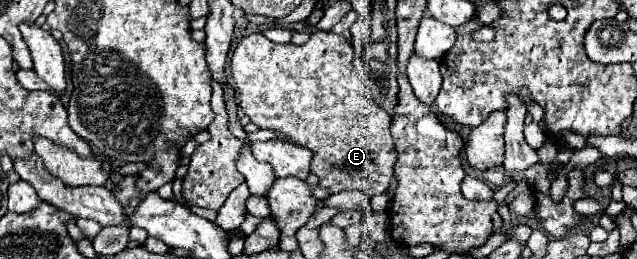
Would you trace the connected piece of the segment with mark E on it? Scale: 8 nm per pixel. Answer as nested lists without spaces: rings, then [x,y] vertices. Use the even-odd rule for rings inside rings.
[[[317,30],[303,46],[293,46],[275,44],[263,34],[251,34],[235,48],[231,56],[231,74],[239,90],[239,104],[253,124],[263,130],[279,130],[313,152],[311,172],[319,176],[319,186],[329,188],[333,194],[341,190],[359,190],[374,196],[388,190],[397,162],[391,138],[391,116],[373,102],[371,92],[353,66],[353,46],[349,40],[333,32]]]

